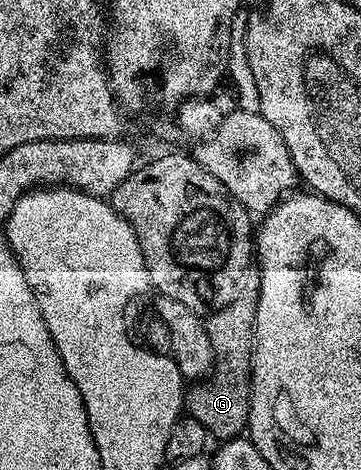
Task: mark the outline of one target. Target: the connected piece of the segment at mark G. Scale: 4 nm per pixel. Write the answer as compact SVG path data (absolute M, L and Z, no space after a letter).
M246 294L238 295L226 308L216 309L213 317L205 320L207 338L211 340L213 347L213 370L208 377L200 382L194 383L186 391L183 408L188 415L193 416L199 422L203 422L205 431L210 437L224 442L240 436L246 431L249 423L249 353L253 343L253 323L255 322L255 310L257 309L254 297Z

